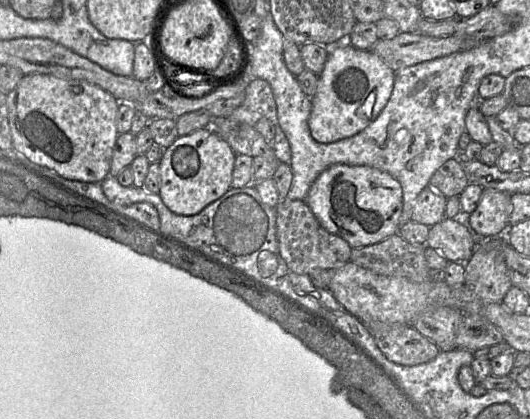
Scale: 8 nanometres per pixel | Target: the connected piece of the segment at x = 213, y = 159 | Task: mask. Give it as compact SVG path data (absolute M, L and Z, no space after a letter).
M212 127L178 137L159 162L160 192L164 204L175 214L191 216L230 190L236 153Z

